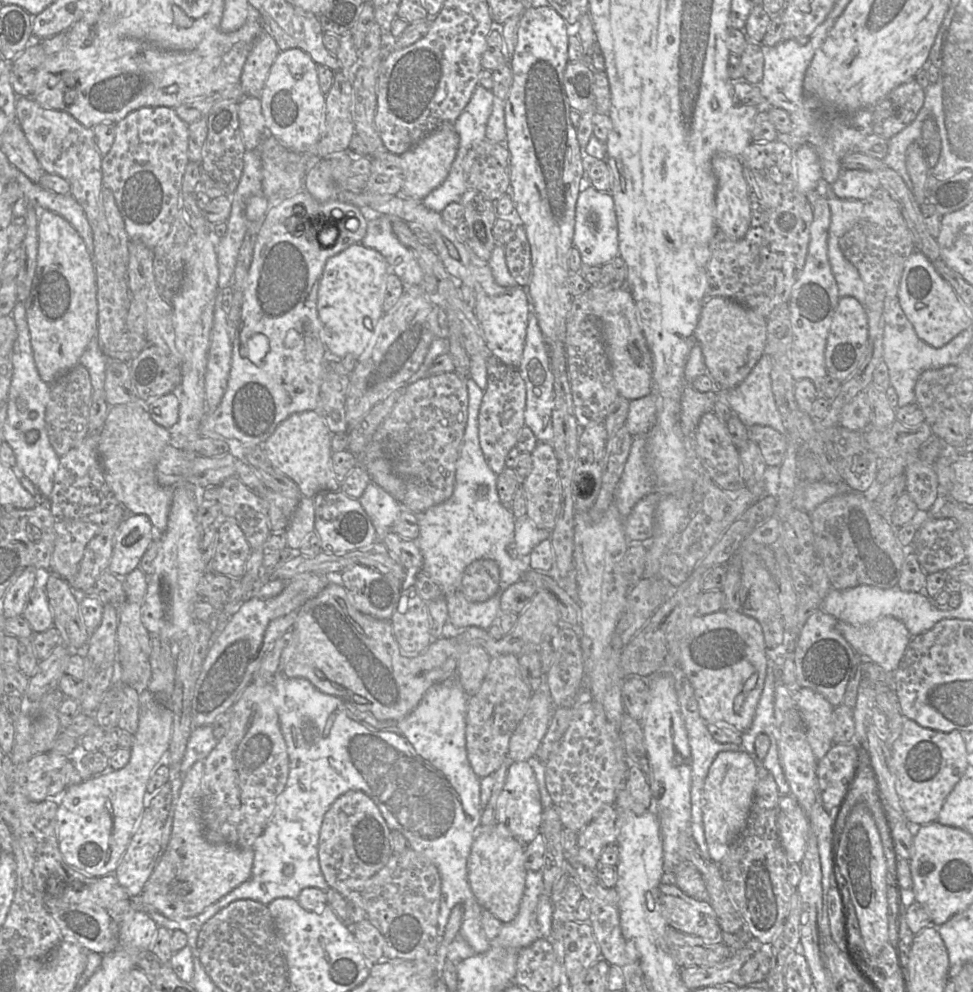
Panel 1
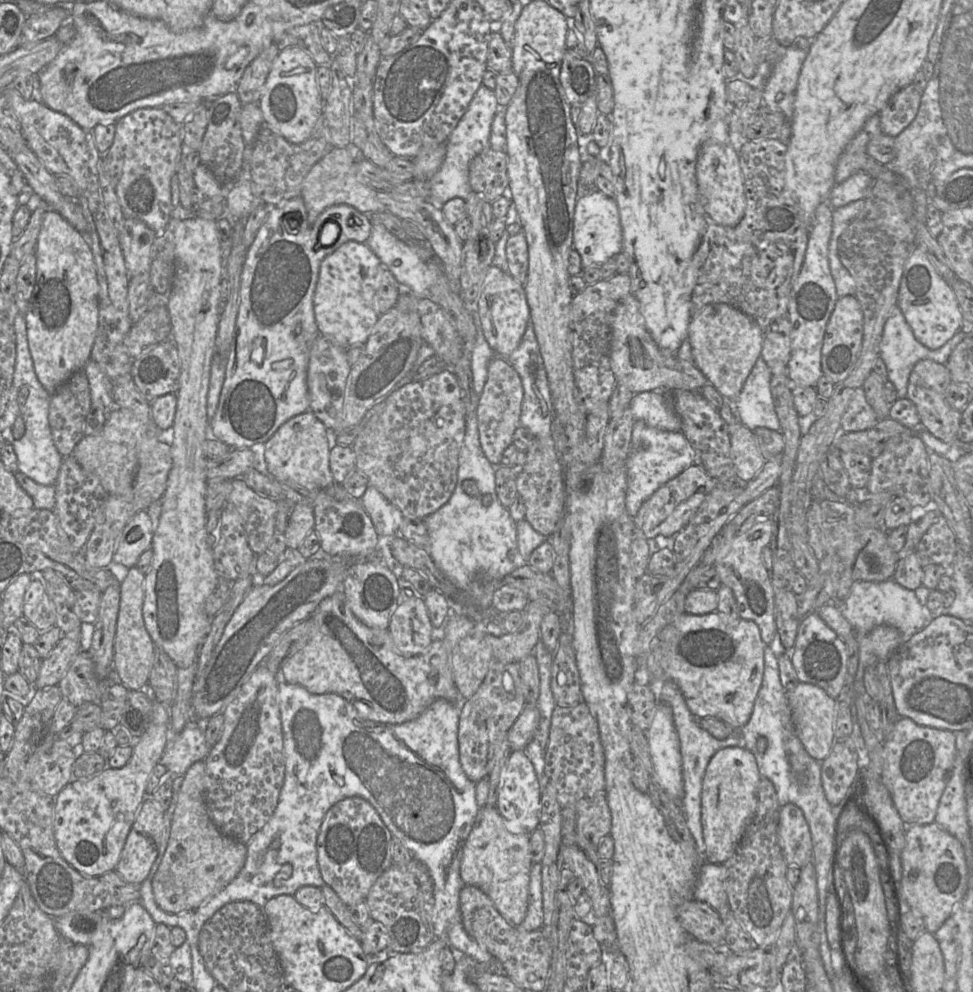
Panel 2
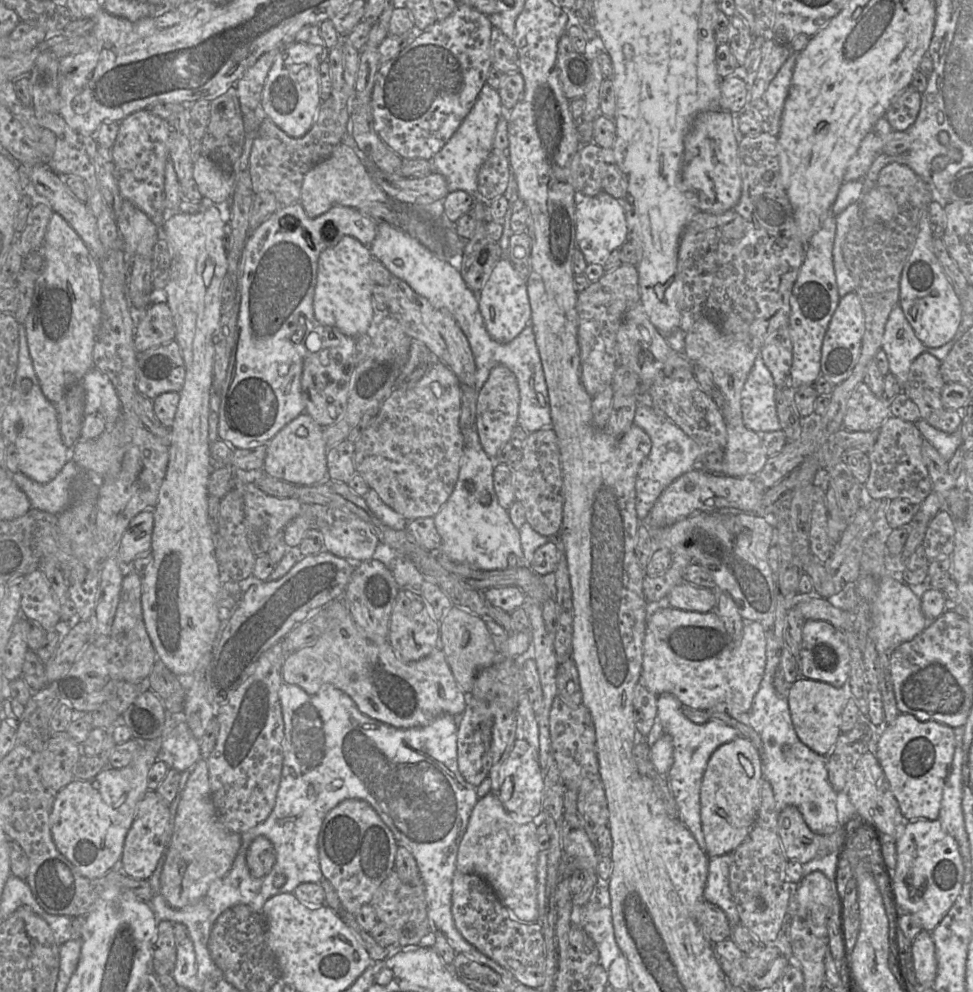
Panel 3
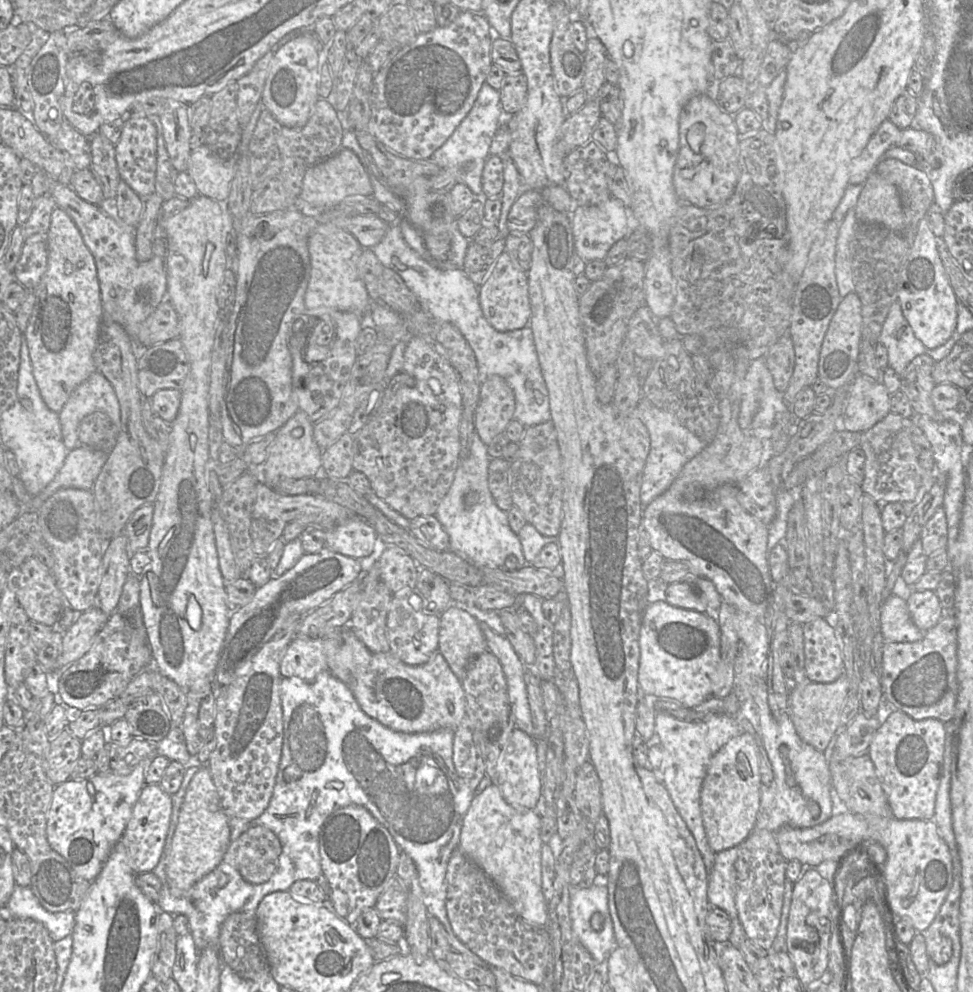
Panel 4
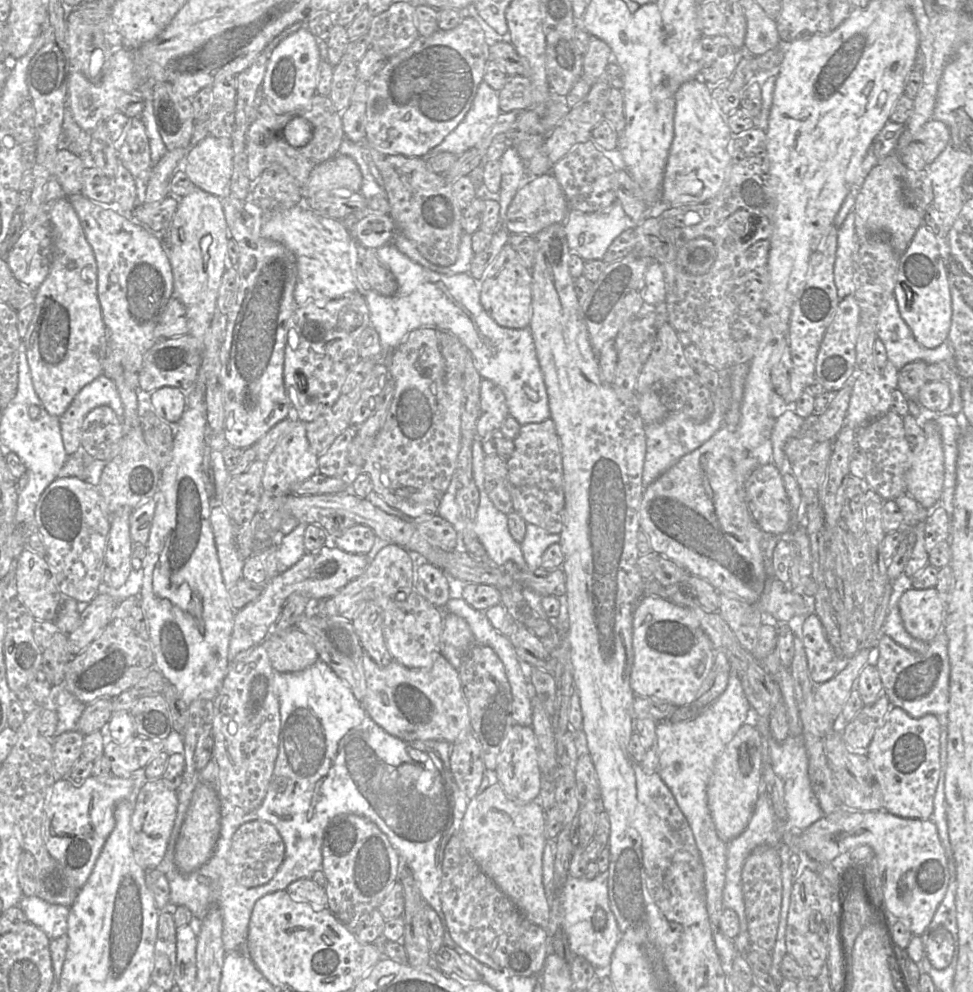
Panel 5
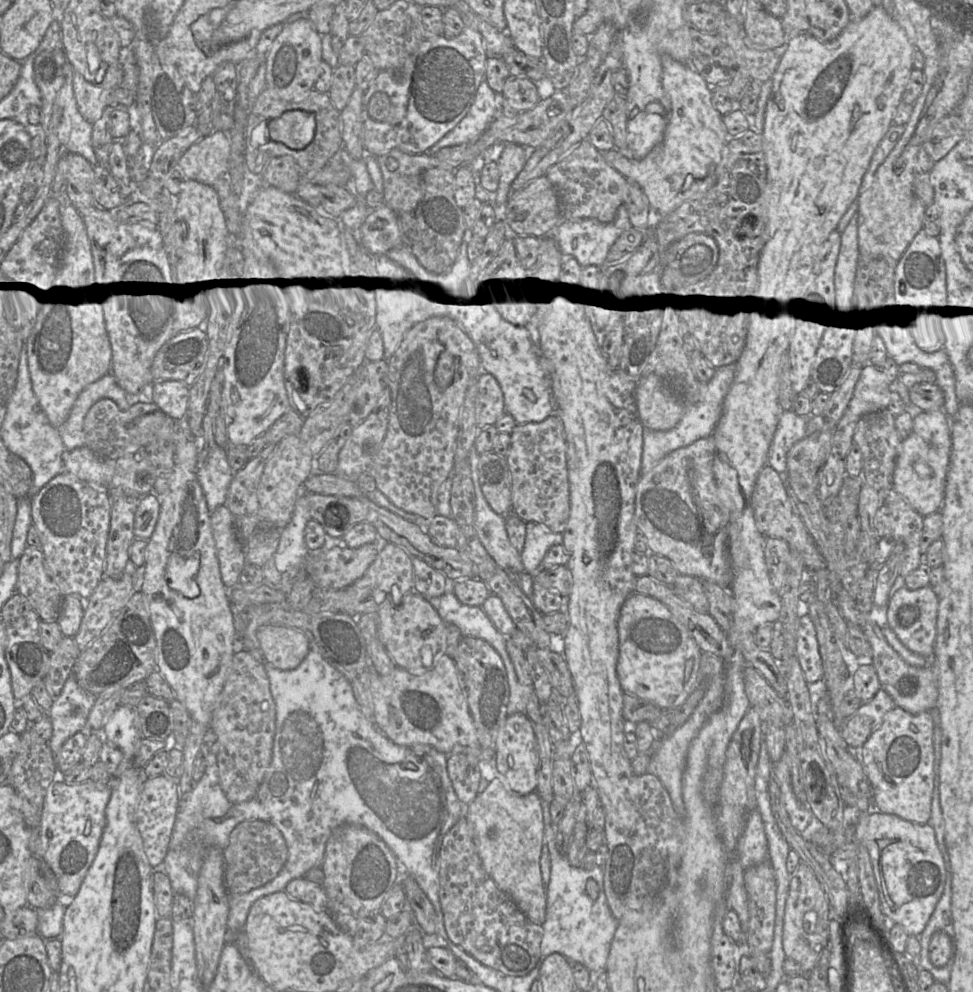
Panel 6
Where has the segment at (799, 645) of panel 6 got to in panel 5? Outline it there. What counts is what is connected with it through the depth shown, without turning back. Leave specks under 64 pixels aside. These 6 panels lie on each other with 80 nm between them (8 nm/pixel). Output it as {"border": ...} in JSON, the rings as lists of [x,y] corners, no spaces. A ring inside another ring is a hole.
{"border":[[[809,614],[800,621],[794,621],[801,629],[804,651],[810,680],[814,685],[831,680],[845,668],[848,659],[838,657],[829,643],[821,621],[815,614]]]}

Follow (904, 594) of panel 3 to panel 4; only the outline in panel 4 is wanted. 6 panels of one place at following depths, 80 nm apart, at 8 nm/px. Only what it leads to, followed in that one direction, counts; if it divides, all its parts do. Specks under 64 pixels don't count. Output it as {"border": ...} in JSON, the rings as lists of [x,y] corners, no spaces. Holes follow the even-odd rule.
{"border":[[[893,594],[881,606],[880,631],[886,642],[895,643],[917,642],[925,634],[912,621],[907,600]]]}

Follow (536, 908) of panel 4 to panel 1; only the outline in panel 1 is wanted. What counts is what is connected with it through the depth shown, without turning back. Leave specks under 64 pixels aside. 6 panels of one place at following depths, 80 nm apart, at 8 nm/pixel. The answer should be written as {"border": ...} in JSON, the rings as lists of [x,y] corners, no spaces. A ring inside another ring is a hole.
{"border":[[[498,823],[491,827],[479,827],[471,846],[467,862],[470,889],[478,904],[502,923],[511,922],[519,912],[527,873],[524,849],[525,845]]]}

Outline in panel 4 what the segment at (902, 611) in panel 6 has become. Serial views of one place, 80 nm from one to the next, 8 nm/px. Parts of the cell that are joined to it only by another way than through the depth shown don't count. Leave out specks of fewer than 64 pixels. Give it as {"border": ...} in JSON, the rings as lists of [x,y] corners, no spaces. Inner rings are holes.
{"border":[[[932,590],[913,592],[907,606],[912,621],[923,632],[934,627],[942,617],[942,605]]]}

